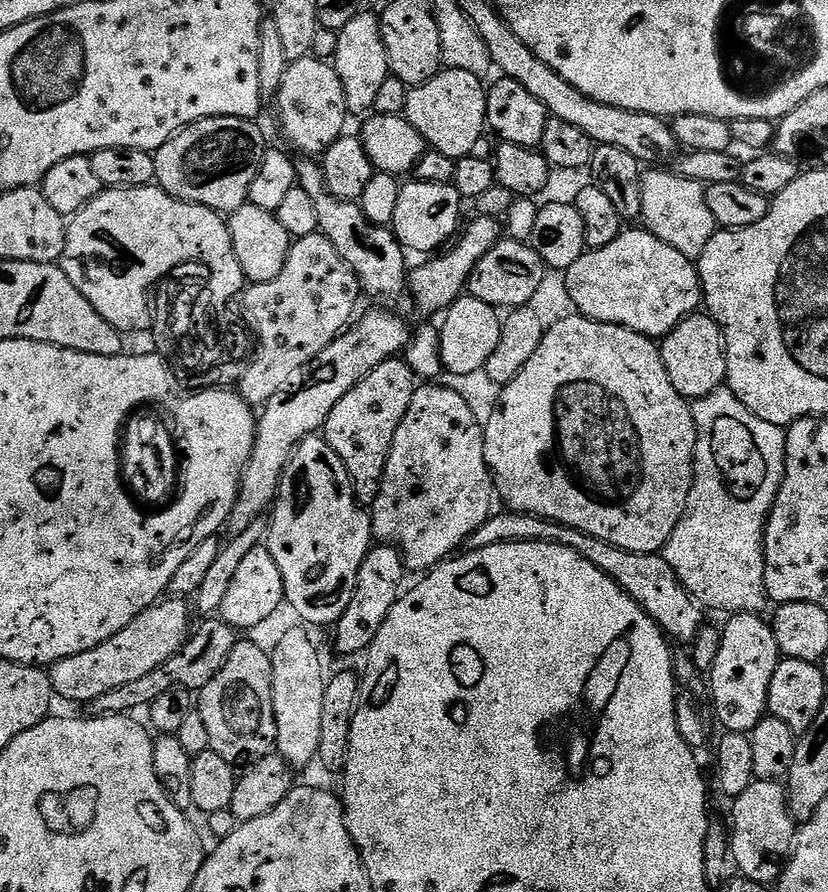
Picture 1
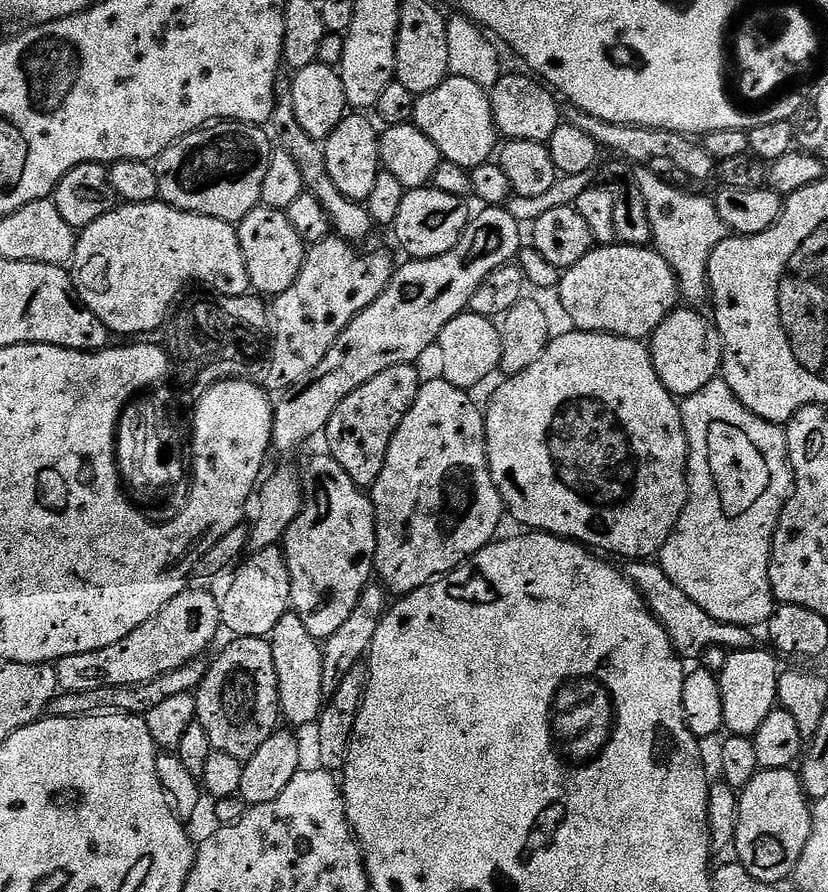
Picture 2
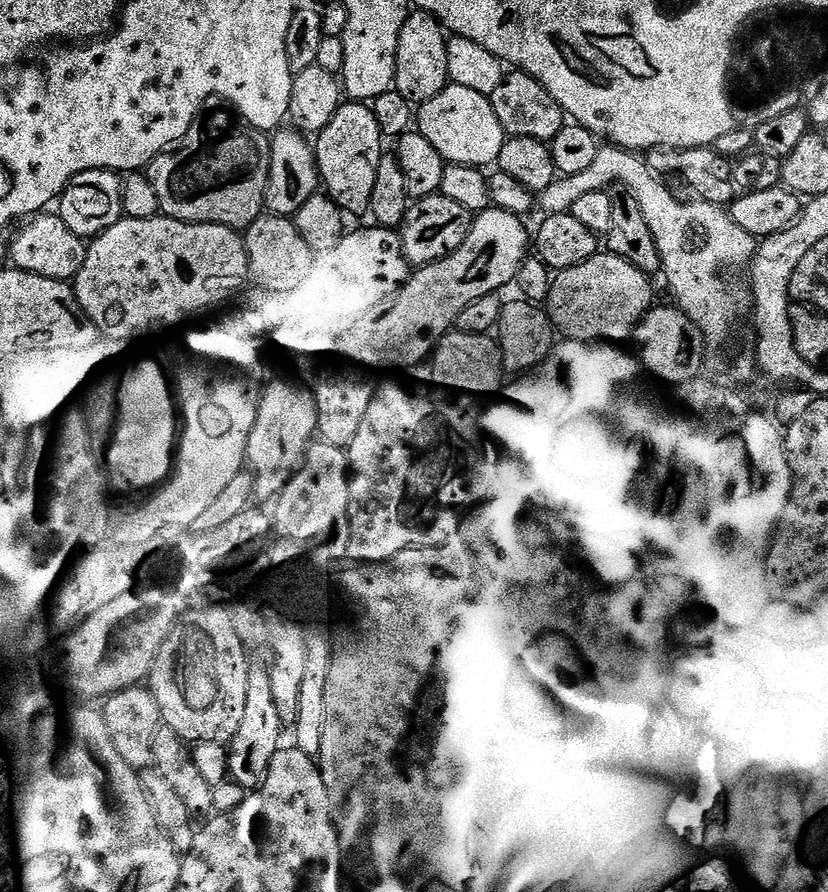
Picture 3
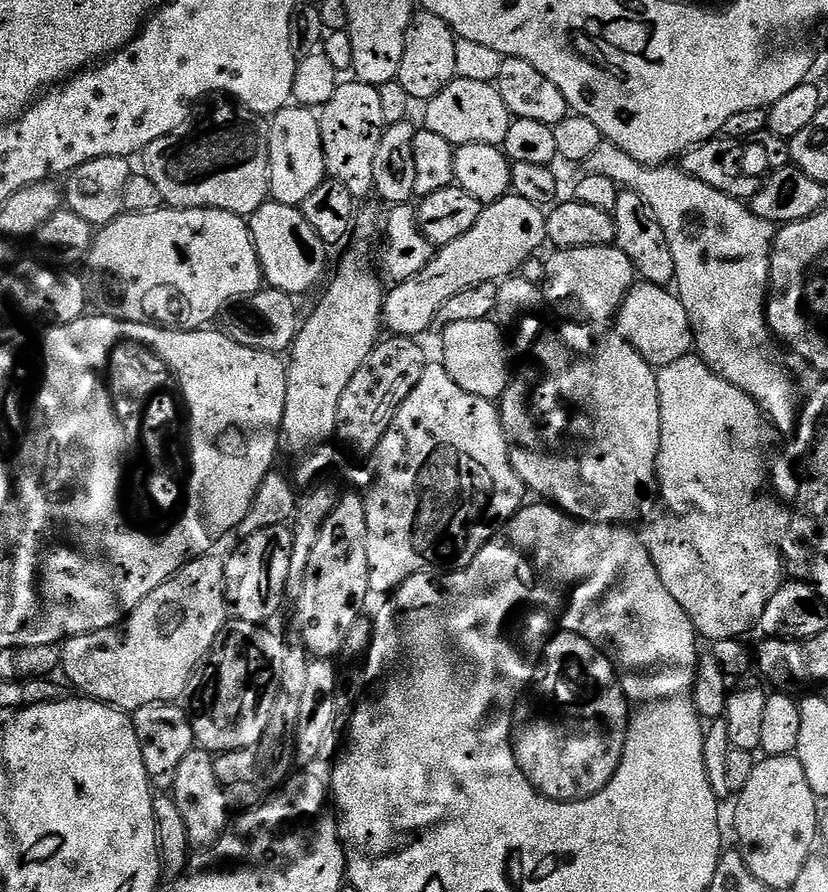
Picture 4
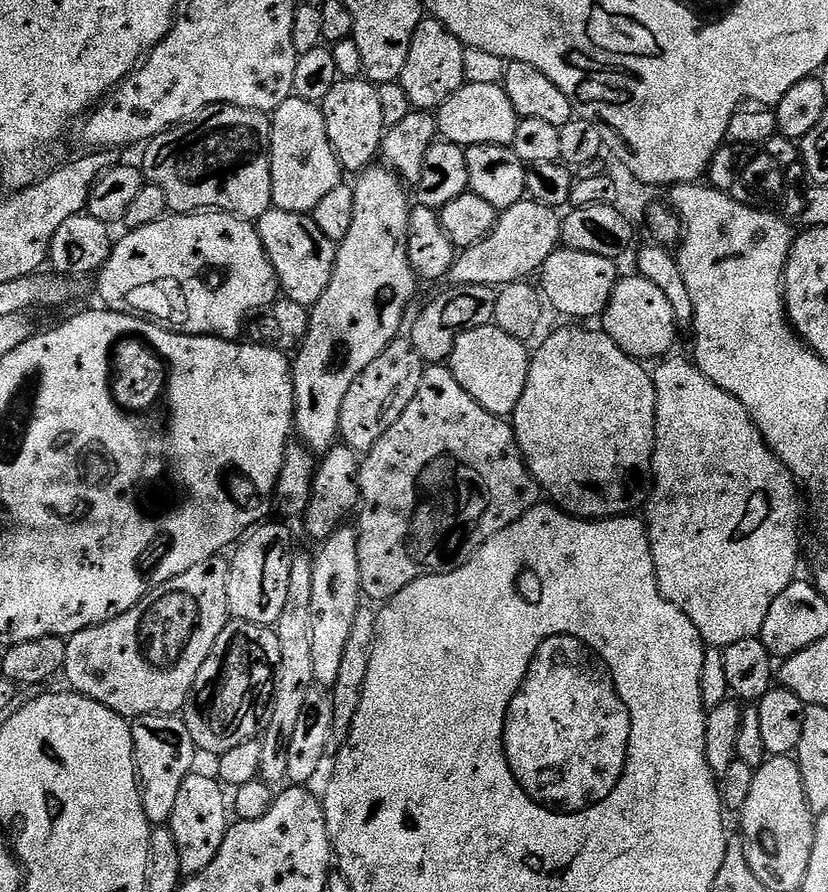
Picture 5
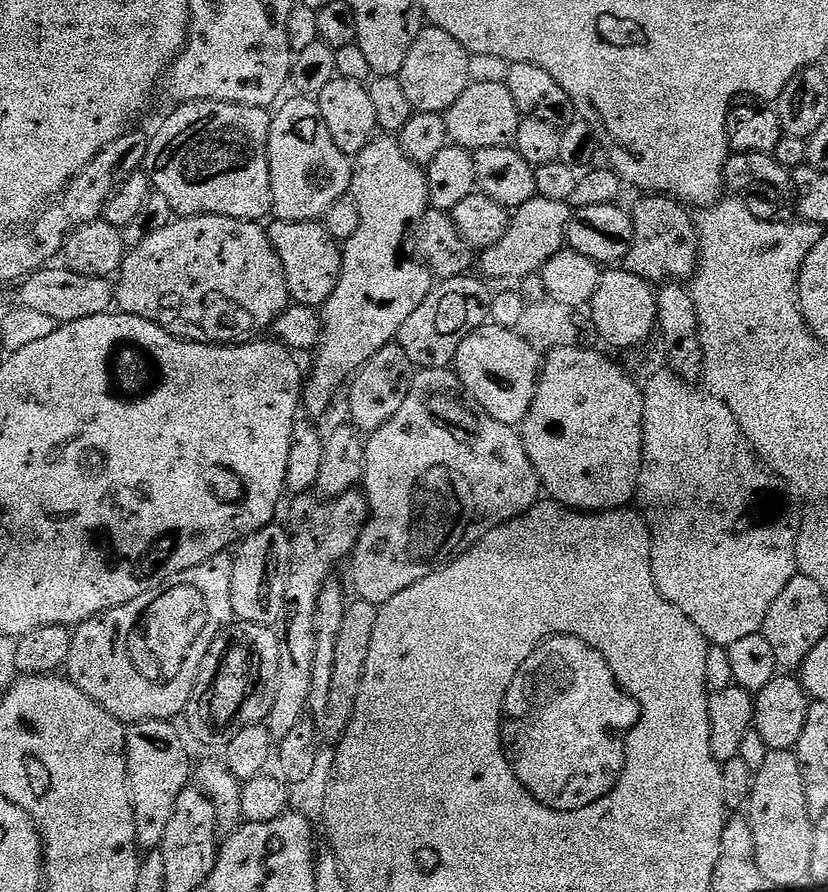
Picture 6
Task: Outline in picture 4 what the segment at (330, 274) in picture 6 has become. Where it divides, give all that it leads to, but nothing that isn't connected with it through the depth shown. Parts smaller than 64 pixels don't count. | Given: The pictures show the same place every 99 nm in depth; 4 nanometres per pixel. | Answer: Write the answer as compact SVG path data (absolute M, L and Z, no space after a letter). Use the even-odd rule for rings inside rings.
M265 202L248 220L252 241L258 254L262 280L267 287L277 288L293 298L300 298L324 276L329 249L314 234L314 226L306 222L303 211L295 204Z

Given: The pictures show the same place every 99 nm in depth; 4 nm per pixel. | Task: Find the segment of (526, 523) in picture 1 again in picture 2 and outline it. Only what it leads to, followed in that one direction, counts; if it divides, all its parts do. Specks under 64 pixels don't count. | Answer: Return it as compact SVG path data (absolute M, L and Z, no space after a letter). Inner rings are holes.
M636 562L631 565L630 579L644 598L652 615L664 627L666 634L672 640L676 655L681 658L700 656L704 648L711 644L721 644L724 650L736 650L749 647L749 629L738 624L724 624L715 620L706 610L702 610L681 588L664 573L664 569L656 562Z

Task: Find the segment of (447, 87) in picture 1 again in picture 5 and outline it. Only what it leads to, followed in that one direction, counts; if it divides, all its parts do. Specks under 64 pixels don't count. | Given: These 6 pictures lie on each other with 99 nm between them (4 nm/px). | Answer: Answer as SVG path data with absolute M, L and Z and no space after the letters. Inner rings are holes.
M467 82L457 92L450 94L450 98L446 98L435 117L439 135L447 143L459 144L463 149L473 148L479 144L511 146L521 122L521 117L516 115L510 98L500 84L482 86Z

